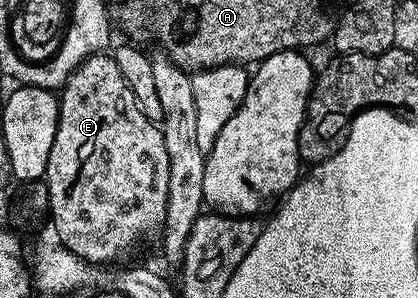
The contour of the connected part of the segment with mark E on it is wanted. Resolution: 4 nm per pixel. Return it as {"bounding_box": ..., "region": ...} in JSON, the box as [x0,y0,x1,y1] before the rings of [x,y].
{"bounding_box":[45,53,169,264],"region":[[[110,53],[95,54],[92,58],[86,58],[72,74],[67,77],[61,87],[59,100],[59,119],[57,120],[57,136],[53,136],[53,152],[49,152],[49,164],[45,175],[47,187],[49,217],[55,225],[55,234],[64,250],[73,252],[78,258],[86,262],[100,264],[99,262],[111,262],[114,258],[122,256],[126,250],[131,250],[146,234],[151,234],[160,229],[163,224],[163,217],[166,212],[166,197],[169,189],[169,157],[165,152],[165,140],[163,139],[160,127],[150,122],[141,112],[141,108],[135,102],[133,92],[129,92],[129,84],[125,84],[125,78],[121,69],[115,63]]]}

